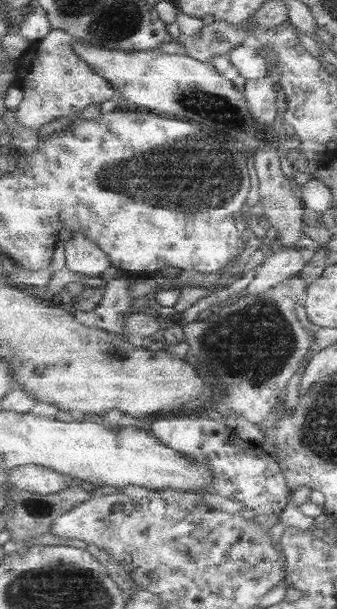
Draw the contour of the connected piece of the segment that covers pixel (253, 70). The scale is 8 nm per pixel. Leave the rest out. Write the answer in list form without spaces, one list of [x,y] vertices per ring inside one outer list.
[[[256,43],[237,47],[230,53],[232,63],[248,81],[259,81],[269,75],[270,63],[262,57],[260,46]]]

